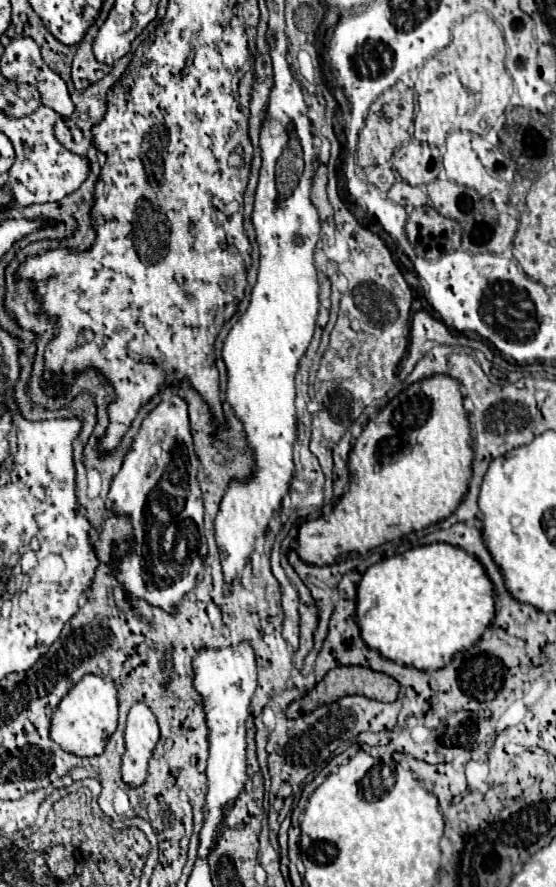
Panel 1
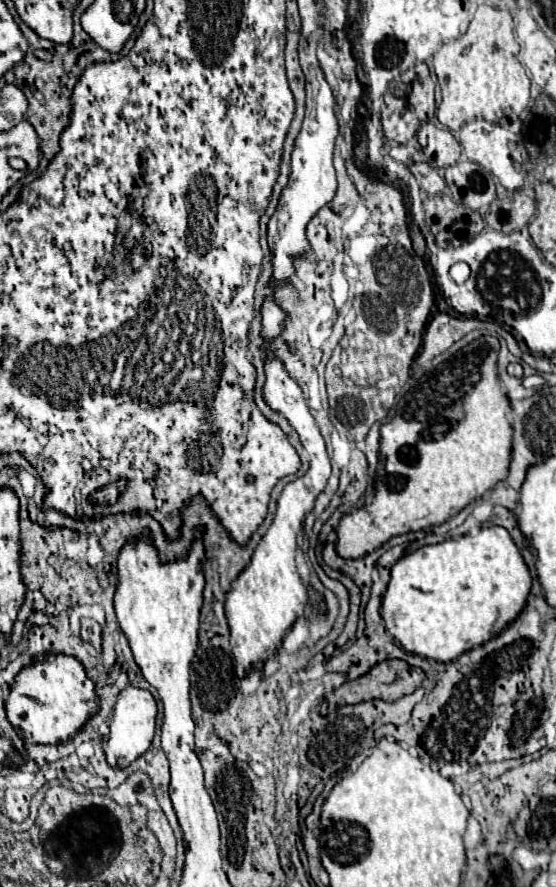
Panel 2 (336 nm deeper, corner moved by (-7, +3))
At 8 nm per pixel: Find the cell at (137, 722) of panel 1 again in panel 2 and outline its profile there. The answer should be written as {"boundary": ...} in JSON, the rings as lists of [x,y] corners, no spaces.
{"boundary":[[[129,685],[119,693],[119,699],[113,707],[113,715],[109,723],[109,735],[103,745],[107,763],[113,769],[129,767],[137,757],[141,757],[149,749],[153,733],[155,733],[155,715],[157,715],[157,705],[149,691]]]}

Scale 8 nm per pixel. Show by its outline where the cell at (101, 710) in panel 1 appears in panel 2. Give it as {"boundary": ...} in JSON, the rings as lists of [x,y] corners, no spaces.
{"boundary":[[[51,653],[35,657],[33,663],[19,669],[5,697],[9,723],[17,729],[25,743],[53,745],[73,737],[97,711],[99,701],[93,693],[93,683],[77,659]]]}

